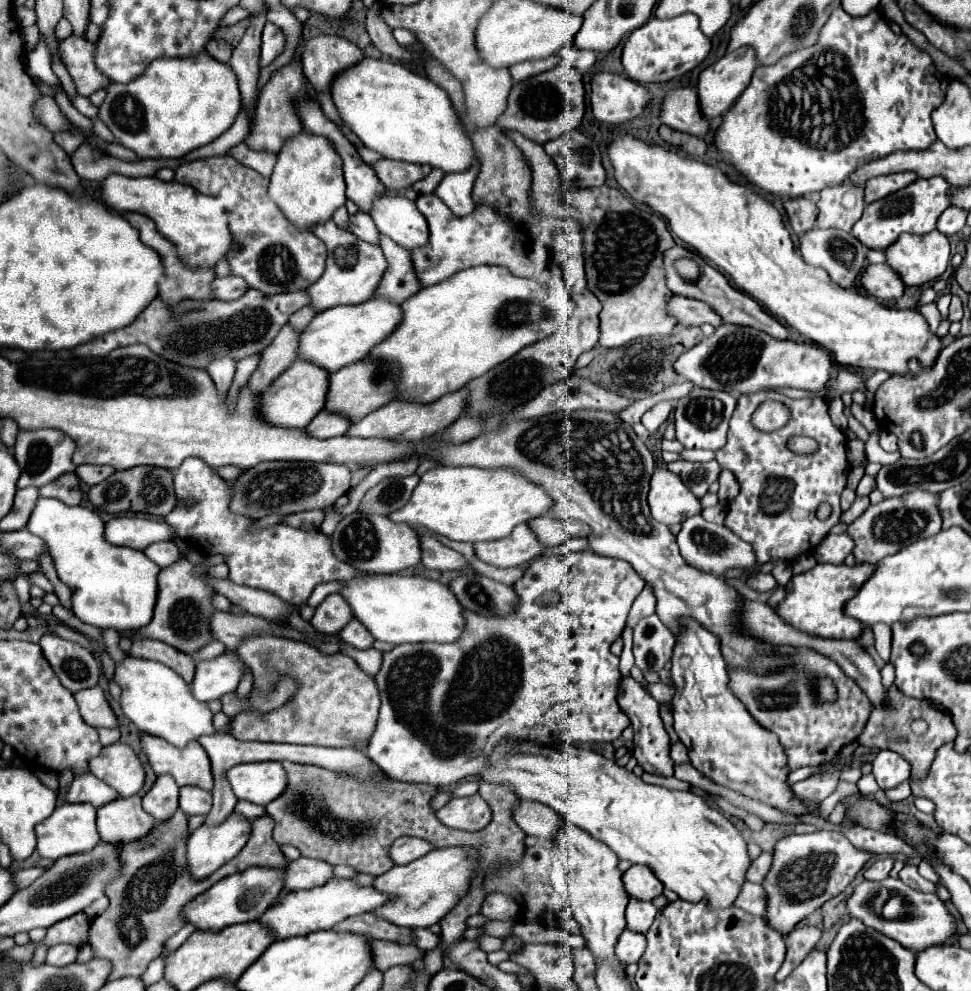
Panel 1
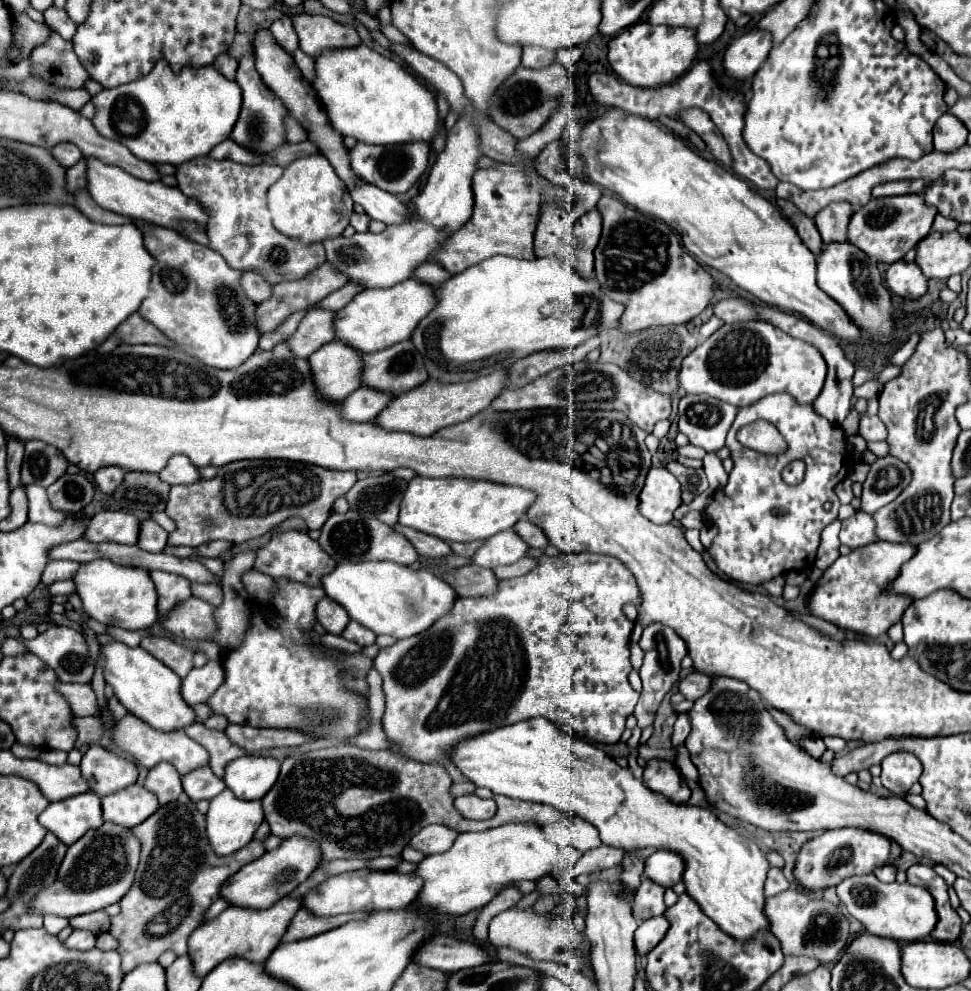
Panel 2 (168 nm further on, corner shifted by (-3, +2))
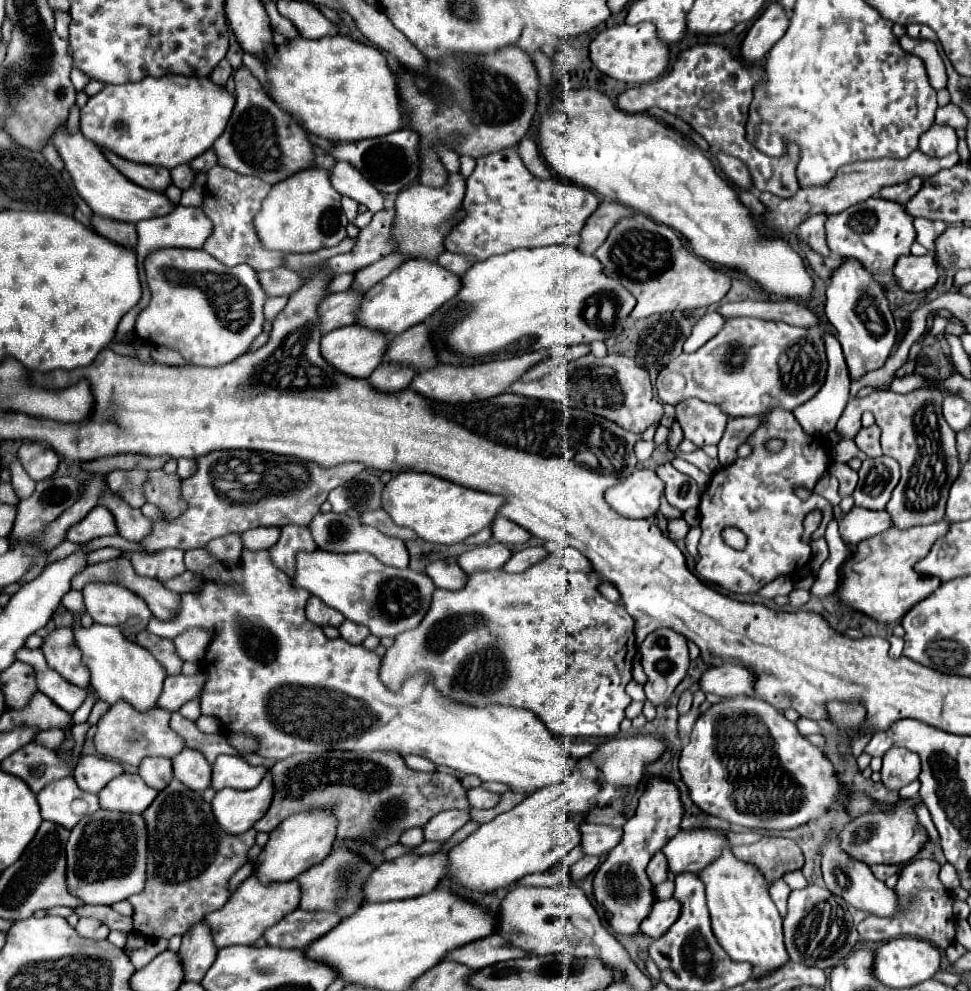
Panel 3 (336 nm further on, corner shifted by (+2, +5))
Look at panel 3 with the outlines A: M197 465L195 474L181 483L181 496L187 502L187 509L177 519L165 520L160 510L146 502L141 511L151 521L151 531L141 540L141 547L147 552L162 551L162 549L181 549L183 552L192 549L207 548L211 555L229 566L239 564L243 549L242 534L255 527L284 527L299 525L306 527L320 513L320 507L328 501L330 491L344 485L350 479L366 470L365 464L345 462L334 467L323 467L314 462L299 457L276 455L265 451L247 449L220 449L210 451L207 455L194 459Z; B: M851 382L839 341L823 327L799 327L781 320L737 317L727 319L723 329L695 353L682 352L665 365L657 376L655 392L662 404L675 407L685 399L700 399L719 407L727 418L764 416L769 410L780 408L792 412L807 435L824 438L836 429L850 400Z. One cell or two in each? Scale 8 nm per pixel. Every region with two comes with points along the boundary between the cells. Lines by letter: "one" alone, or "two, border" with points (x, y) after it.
A: two, border (241, 534), (235, 532), (216, 536), (206, 547)
B: two, border (825, 331), (822, 336), (827, 362), (824, 382), (813, 397), (799, 404), (792, 412)

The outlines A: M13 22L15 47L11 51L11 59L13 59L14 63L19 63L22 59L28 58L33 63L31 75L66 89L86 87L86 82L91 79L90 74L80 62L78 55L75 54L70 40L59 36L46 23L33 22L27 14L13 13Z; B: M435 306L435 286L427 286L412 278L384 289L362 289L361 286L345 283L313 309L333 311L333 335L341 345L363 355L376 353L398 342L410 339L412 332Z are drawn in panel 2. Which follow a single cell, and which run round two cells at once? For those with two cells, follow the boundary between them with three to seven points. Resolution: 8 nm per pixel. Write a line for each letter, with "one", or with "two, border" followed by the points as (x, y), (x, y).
A: two, border (53, 31), (28, 54), (28, 57)
B: two, border (362, 290), (347, 302), (334, 312)

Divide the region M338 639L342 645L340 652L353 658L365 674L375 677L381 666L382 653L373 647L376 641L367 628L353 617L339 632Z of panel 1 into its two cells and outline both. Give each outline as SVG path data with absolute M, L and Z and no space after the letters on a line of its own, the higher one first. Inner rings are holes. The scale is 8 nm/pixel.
M354 617L346 624L345 628L339 632L338 639L341 643L345 643L359 650L373 647L373 643L376 642L371 633L367 631L367 628Z
M341 643L341 645L342 649L340 652L342 652L342 654L348 654L350 658L353 658L353 660L359 664L365 674L375 677L377 672L379 672L382 662L382 653L379 652L379 650L374 647L359 650L345 643Z

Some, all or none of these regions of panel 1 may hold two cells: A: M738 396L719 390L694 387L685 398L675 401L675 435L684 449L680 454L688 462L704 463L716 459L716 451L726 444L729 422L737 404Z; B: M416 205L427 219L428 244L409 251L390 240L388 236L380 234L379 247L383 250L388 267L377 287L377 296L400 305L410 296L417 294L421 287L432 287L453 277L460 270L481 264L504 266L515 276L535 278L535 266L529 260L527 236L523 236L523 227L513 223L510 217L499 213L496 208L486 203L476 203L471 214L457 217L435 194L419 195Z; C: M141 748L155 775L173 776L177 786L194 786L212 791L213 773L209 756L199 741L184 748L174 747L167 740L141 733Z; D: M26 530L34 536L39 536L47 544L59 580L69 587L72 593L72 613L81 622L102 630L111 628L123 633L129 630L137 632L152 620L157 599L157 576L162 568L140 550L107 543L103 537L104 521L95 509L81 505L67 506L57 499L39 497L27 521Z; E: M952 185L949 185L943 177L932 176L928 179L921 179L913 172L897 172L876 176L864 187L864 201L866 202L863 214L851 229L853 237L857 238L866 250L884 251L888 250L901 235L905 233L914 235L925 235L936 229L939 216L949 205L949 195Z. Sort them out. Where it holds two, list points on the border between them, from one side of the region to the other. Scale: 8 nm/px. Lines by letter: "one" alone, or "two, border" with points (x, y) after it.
A: two, border (684, 449), (706, 448), (715, 451)
B: two, border (411, 251), (413, 272), (422, 286)
C: one
D: one
E: two, border (918, 179), (901, 189), (866, 204)

